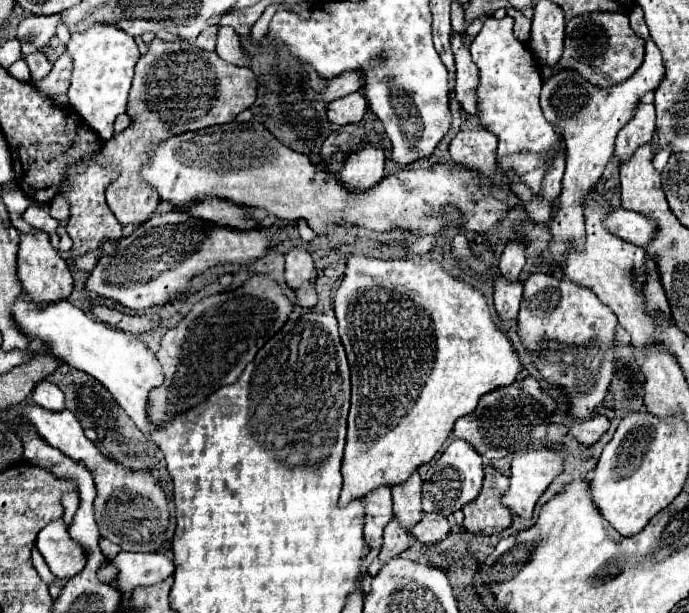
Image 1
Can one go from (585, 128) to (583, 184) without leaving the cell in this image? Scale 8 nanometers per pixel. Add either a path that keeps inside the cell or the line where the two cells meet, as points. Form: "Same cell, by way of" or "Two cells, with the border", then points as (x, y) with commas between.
Same cell, by way of (586, 156)

